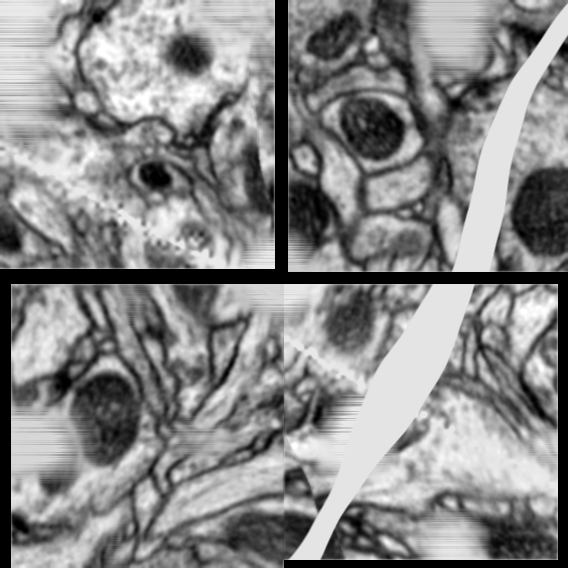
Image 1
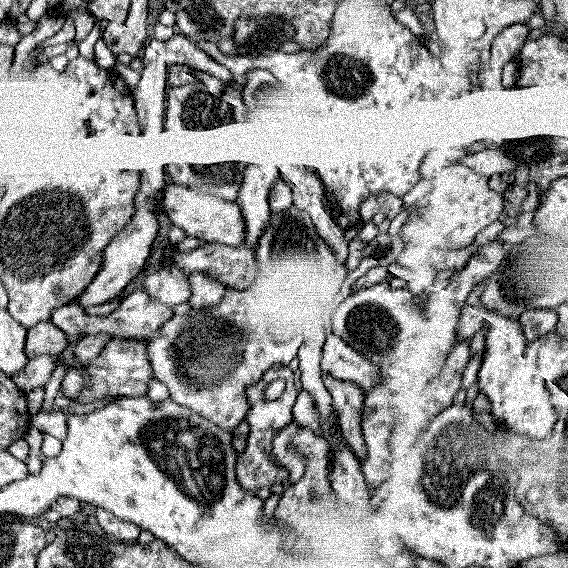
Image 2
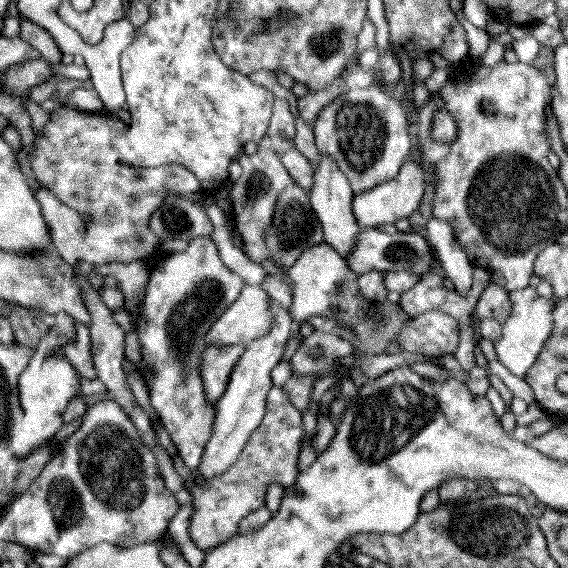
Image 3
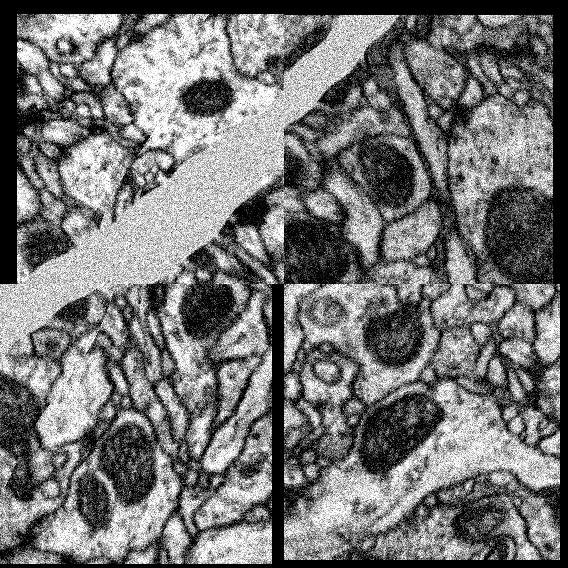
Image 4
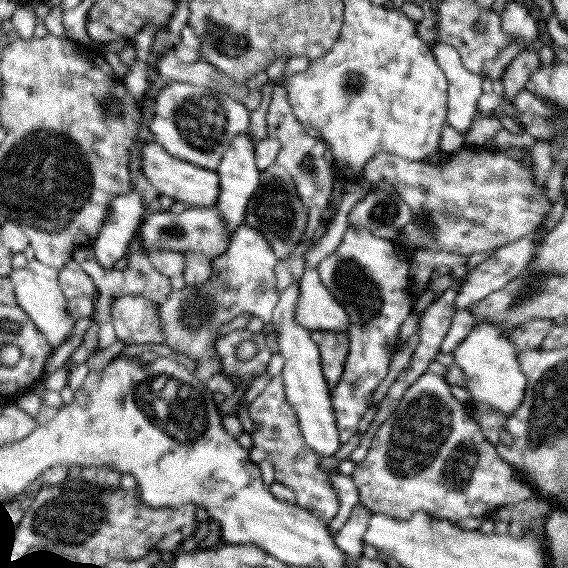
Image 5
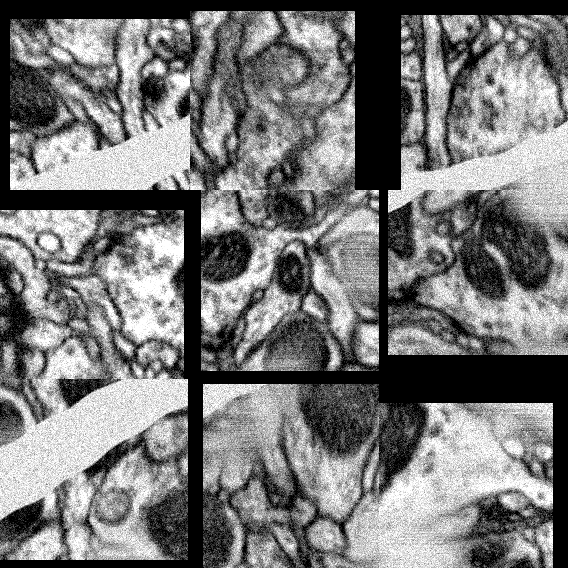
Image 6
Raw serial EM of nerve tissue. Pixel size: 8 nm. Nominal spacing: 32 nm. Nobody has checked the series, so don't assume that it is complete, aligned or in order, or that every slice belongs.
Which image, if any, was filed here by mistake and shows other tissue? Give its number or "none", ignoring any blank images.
none

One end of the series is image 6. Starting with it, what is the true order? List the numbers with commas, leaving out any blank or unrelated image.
6, 2, 4, 1, 5, 3

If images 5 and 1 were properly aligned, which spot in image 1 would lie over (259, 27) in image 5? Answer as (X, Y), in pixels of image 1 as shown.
(301, 28)

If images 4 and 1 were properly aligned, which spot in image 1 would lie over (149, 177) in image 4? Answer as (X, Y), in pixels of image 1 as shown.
(147, 150)

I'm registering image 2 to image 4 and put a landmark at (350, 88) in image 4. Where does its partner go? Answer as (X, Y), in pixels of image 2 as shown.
(187, 19)

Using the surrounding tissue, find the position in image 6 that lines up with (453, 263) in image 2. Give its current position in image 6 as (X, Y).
(100, 83)

